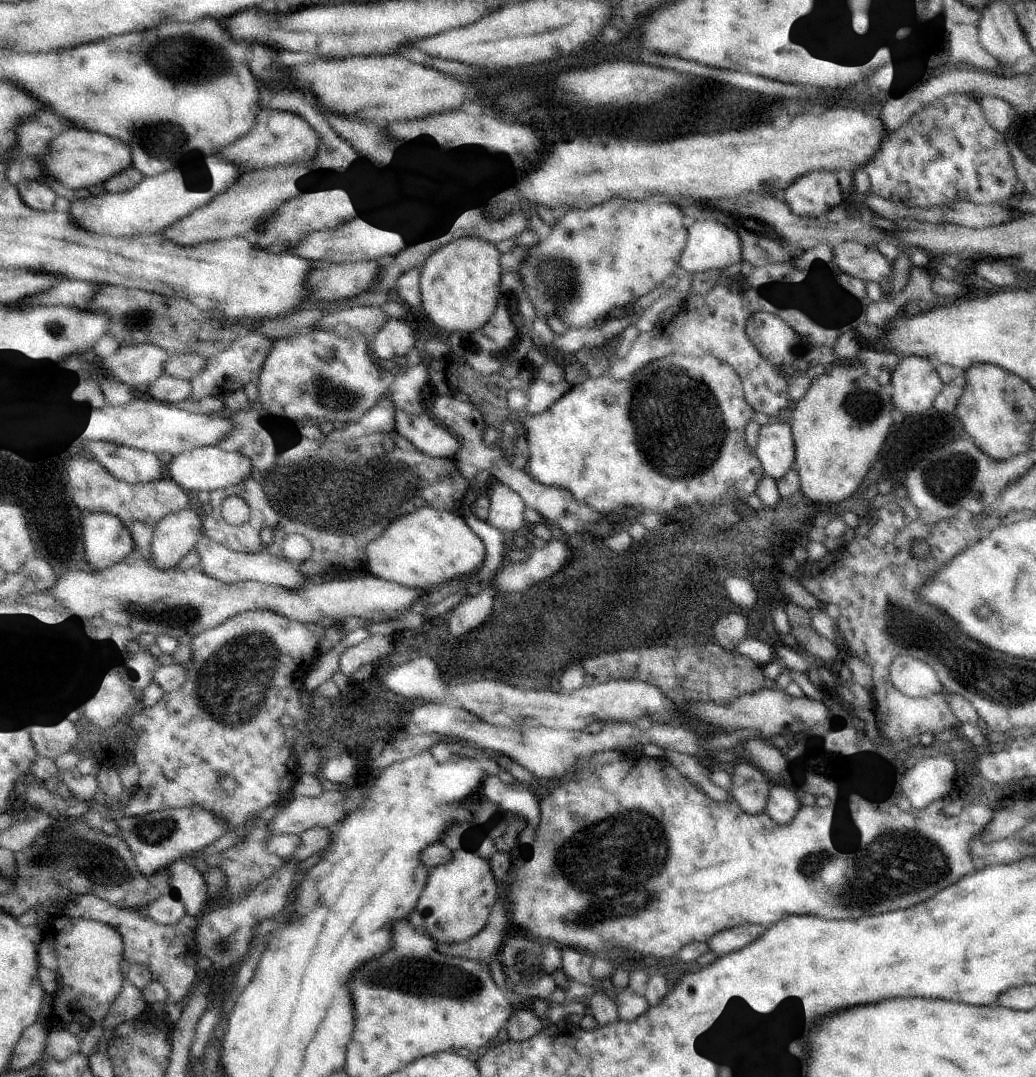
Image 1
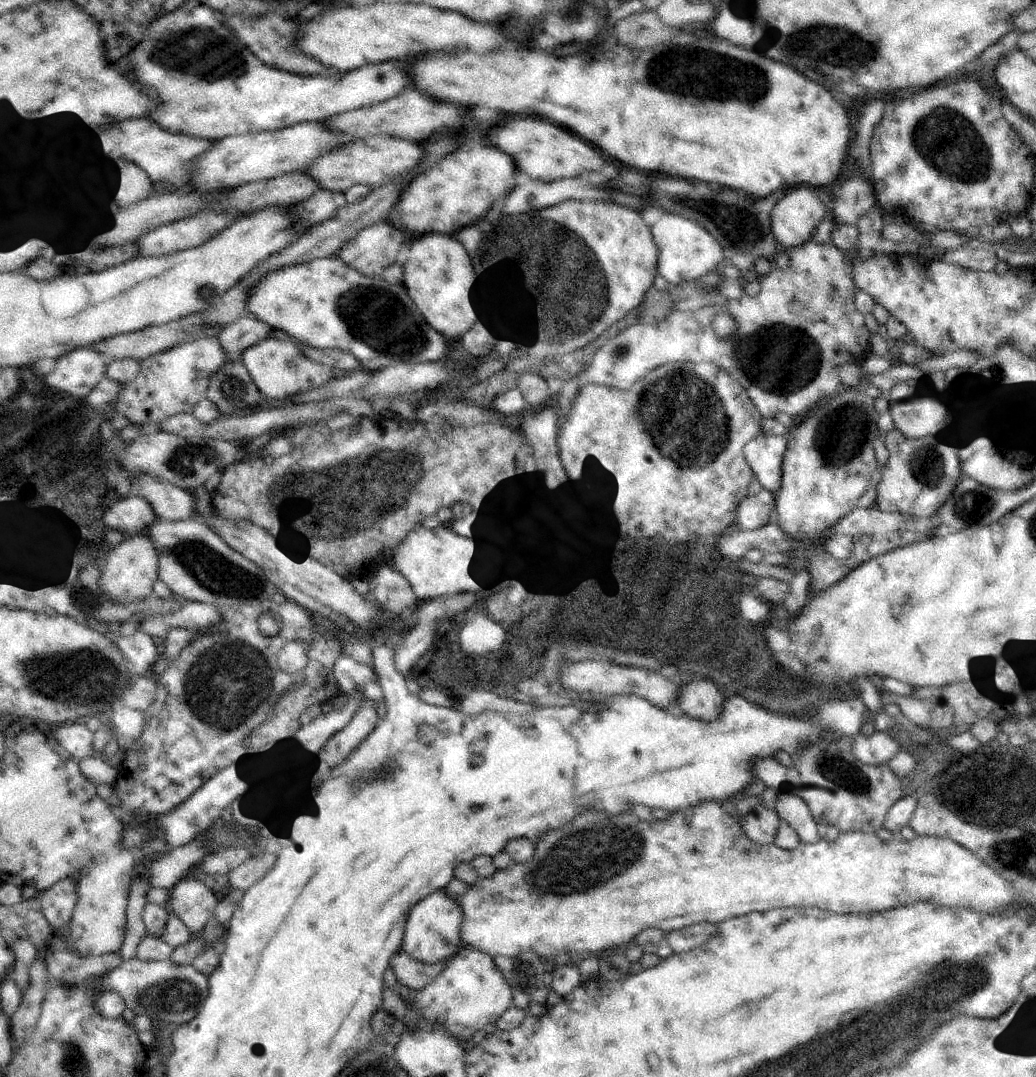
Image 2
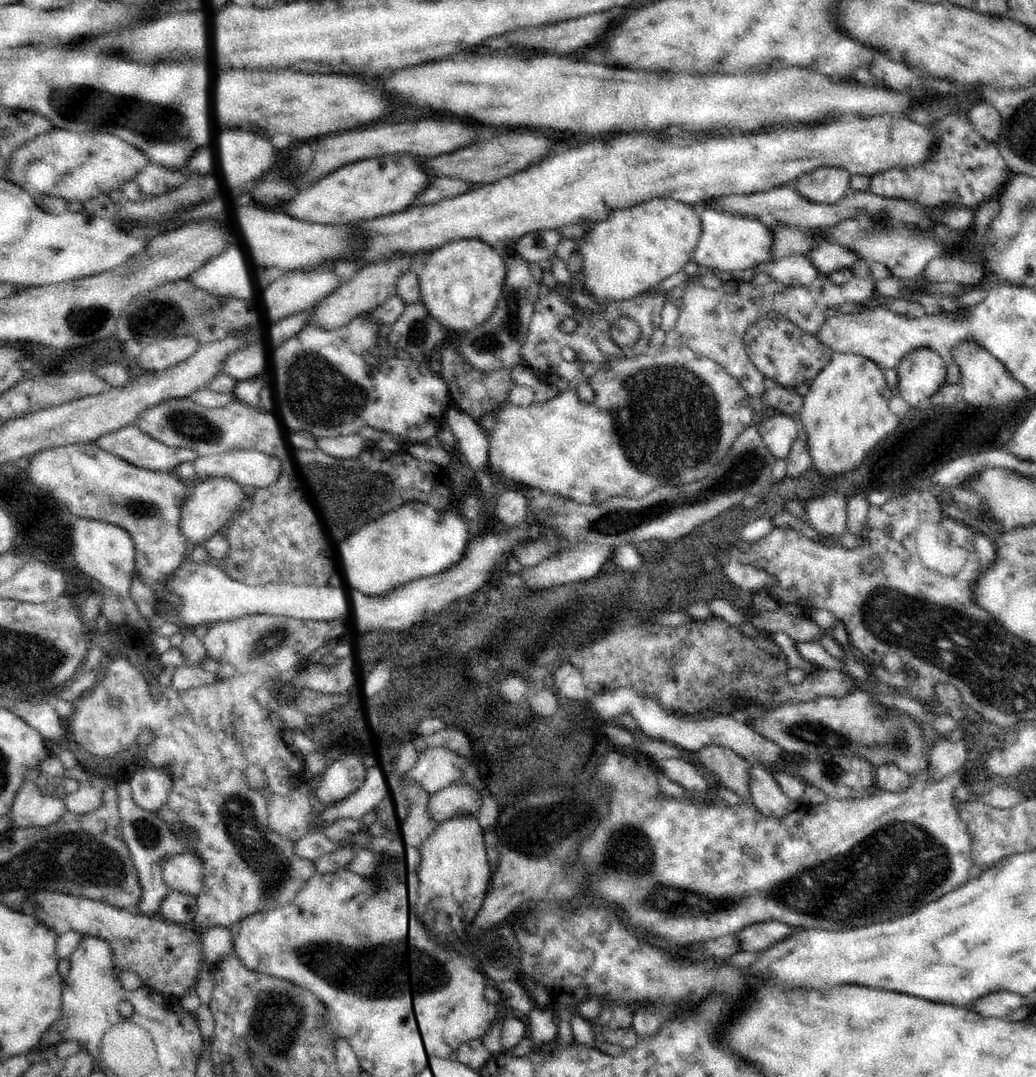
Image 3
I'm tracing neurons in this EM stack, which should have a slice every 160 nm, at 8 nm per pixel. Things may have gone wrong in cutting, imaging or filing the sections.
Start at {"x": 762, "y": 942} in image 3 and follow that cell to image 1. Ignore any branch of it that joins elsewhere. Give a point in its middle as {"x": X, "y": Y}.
{"x": 739, "y": 938}

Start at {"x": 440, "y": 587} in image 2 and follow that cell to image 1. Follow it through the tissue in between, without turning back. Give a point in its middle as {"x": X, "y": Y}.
{"x": 432, "y": 547}

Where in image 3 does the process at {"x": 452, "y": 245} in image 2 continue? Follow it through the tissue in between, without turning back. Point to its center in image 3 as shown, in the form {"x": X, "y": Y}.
{"x": 460, "y": 284}

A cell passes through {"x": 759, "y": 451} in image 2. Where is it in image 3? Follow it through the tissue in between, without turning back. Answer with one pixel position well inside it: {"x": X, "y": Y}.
{"x": 778, "y": 433}

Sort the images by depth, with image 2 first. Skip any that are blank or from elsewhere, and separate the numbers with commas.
2, 1, 3

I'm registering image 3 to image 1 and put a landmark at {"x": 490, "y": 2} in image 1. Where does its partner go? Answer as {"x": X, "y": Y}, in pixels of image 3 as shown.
{"x": 482, "y": 4}

